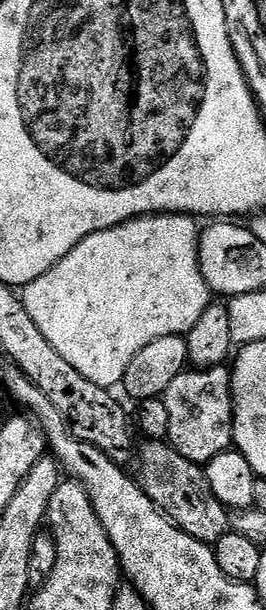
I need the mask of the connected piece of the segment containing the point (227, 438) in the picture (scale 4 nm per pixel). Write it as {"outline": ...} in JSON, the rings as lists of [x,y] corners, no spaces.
{"outline":[[[227,365],[185,371],[169,383],[162,401],[169,410],[167,441],[185,460],[205,467],[217,455],[228,452],[235,440],[235,408],[231,402],[231,370]]]}

